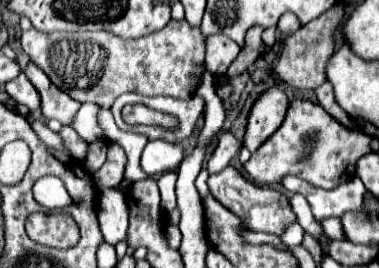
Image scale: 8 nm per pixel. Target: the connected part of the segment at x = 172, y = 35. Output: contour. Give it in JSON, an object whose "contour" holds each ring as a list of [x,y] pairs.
{"contour":[[[170,20],[160,32],[138,40],[122,40],[110,32],[52,32],[42,34],[36,28],[22,32],[22,48],[30,60],[46,72],[46,76],[62,92],[70,94],[80,104],[92,100],[116,100],[124,92],[136,92],[142,96],[174,96],[188,100],[194,96],[204,66],[204,36],[200,28],[190,26],[186,20]]]}

